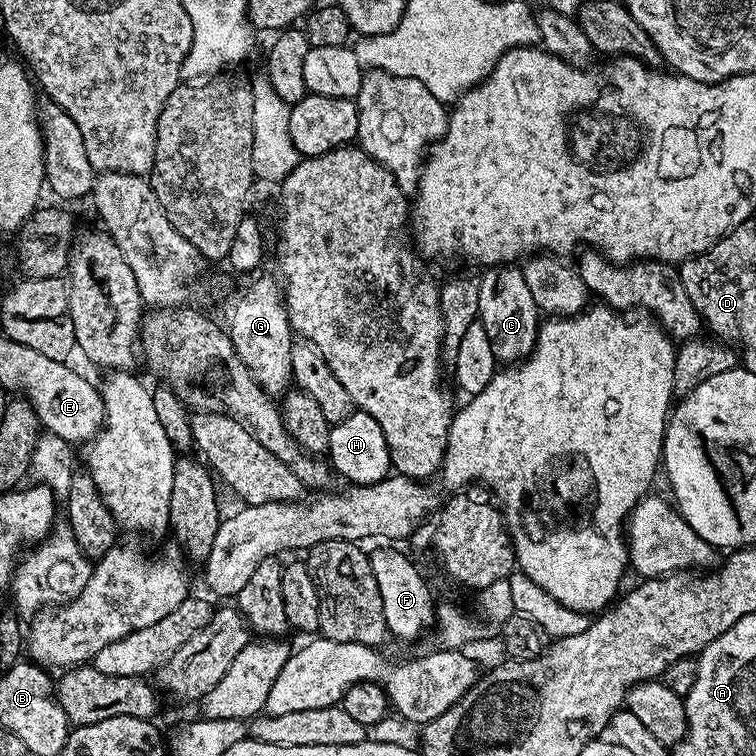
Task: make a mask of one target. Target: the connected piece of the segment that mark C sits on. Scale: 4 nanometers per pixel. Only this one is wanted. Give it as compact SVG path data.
M492 266L485 276L479 277L478 322L490 338L497 361L504 366L512 366L530 356L540 333L542 313L526 286L523 271L516 266Z

